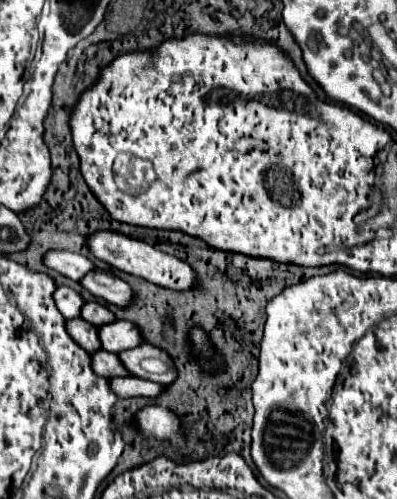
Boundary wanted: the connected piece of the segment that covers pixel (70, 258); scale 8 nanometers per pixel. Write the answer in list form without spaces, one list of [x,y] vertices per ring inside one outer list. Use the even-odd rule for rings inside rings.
[[[58,249],[46,253],[44,265],[72,281],[80,281],[82,275],[86,275],[88,271],[94,269],[94,263],[88,257],[84,257],[80,253],[72,253],[72,251],[58,251]]]

